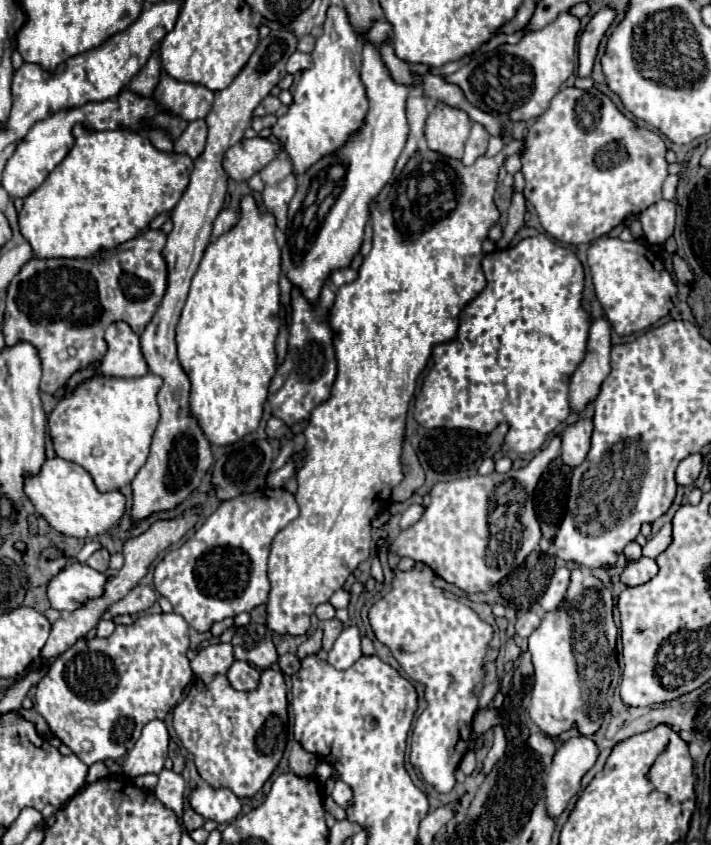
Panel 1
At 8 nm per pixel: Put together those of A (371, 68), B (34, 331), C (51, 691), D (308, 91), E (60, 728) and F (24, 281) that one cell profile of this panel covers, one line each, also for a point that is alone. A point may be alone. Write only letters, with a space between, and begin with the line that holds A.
A
B F
C E
D

